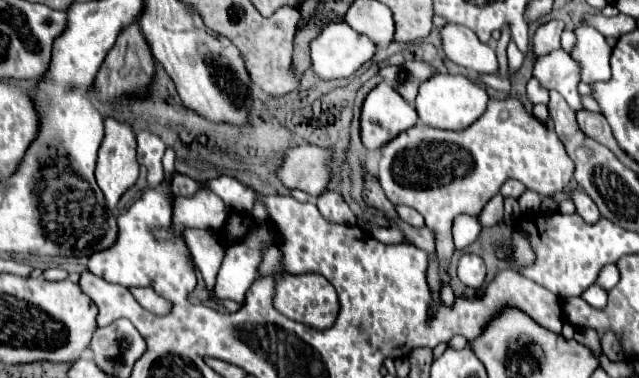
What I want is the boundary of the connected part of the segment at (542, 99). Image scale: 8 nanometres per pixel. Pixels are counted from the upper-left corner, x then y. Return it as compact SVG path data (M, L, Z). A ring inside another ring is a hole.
M531 78L527 82L527 100L531 104L547 104L549 102L549 92L543 90L535 78Z

